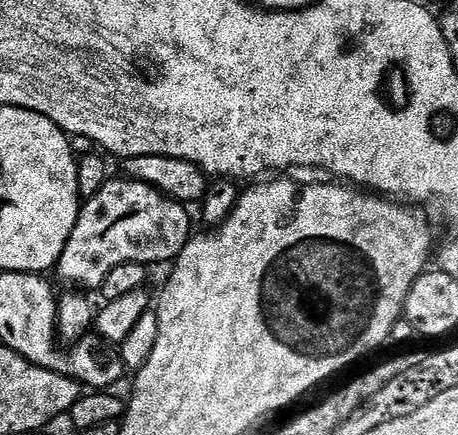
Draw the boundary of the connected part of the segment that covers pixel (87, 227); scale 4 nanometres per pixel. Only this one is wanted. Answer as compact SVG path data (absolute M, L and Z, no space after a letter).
M108 179L107 185L80 207L79 217L73 226L73 234L57 265L57 273L59 272L60 278L67 283L67 286L74 286L79 290L102 289L109 270L129 262L154 266L162 260L174 261L191 239L193 229L191 229L191 216L187 213L190 211L184 205L169 196L164 196L162 192L150 188L140 180L122 179Z

